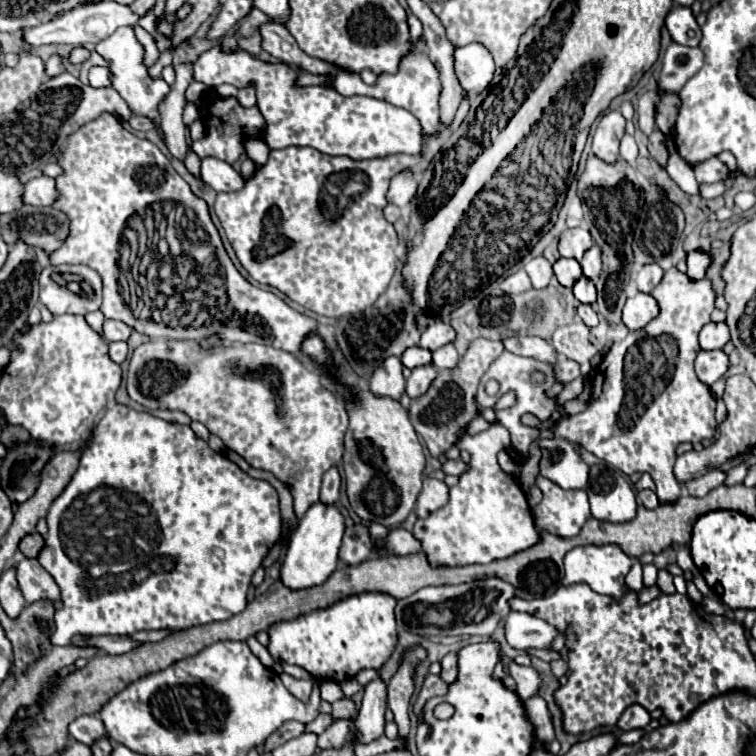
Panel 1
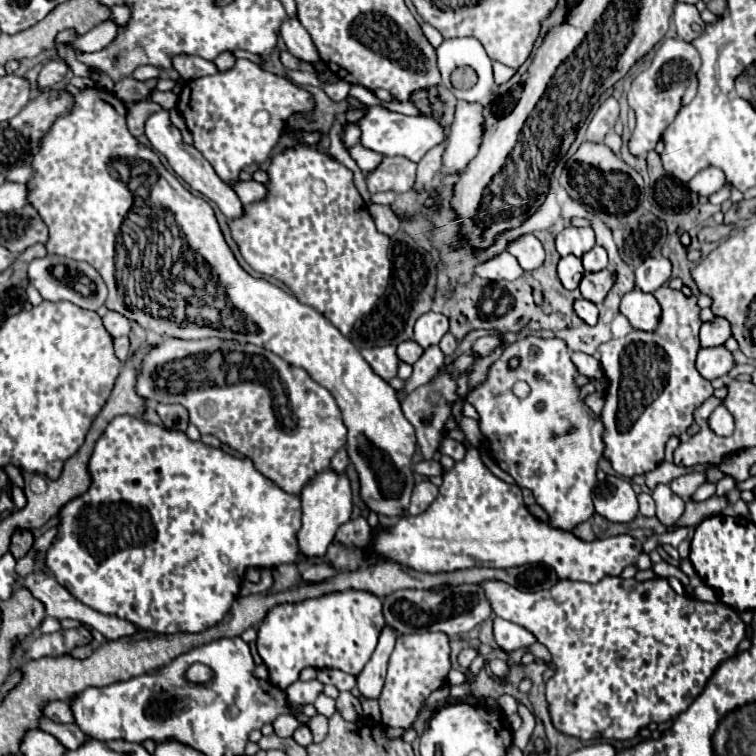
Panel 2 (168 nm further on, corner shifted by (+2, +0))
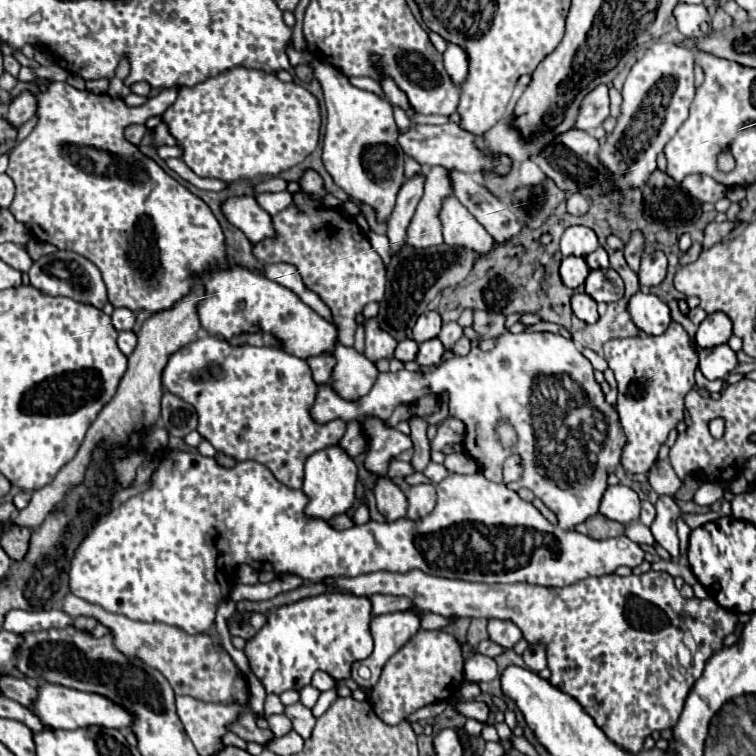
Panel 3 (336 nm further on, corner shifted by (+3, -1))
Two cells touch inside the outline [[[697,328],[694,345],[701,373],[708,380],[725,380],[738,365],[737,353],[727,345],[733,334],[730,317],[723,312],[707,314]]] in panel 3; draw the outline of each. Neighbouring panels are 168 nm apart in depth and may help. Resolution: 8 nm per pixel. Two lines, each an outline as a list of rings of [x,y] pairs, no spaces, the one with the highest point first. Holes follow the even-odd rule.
[[[723,312],[707,314],[706,319],[697,328],[694,345],[701,349],[727,343],[733,334],[733,323],[730,317]]]
[[[724,343],[708,349],[696,348],[699,358],[699,368],[706,379],[725,380],[738,365],[737,353]]]

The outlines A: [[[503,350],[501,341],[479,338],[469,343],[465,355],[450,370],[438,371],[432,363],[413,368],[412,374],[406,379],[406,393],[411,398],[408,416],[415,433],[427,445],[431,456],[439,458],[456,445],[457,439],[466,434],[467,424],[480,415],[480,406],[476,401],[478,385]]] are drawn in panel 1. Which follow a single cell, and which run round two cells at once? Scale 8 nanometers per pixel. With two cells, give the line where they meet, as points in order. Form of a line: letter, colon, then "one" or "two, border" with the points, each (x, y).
A: two, border (438, 371), (427, 389), (423, 393), (411, 398)

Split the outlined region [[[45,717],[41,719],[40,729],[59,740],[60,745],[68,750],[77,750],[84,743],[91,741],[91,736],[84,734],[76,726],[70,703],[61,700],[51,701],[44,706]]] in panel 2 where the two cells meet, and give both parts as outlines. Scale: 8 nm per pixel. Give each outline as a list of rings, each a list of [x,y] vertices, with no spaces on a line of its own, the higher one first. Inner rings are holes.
[[[61,700],[51,701],[44,706],[45,717],[58,724],[74,724],[70,703]]]
[[[44,717],[40,722],[40,729],[48,732],[52,737],[59,740],[60,745],[65,746],[68,750],[77,750],[84,743],[91,741],[91,736],[84,734],[83,731],[75,724],[58,724]]]

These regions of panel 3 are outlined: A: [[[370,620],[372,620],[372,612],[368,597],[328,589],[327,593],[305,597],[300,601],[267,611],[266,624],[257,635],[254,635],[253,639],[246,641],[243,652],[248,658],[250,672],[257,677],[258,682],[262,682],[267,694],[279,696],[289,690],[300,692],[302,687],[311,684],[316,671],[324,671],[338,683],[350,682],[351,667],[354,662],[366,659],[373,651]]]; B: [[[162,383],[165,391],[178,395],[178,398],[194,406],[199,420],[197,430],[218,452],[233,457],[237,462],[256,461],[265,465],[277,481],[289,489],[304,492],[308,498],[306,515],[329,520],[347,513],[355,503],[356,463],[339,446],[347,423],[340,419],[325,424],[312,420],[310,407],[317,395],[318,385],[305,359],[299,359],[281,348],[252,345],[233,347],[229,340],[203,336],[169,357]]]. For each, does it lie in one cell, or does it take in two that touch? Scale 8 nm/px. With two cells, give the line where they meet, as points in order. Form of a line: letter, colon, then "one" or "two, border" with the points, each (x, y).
A: one
B: two, border (338, 444), (316, 450), (304, 462), (301, 489)

